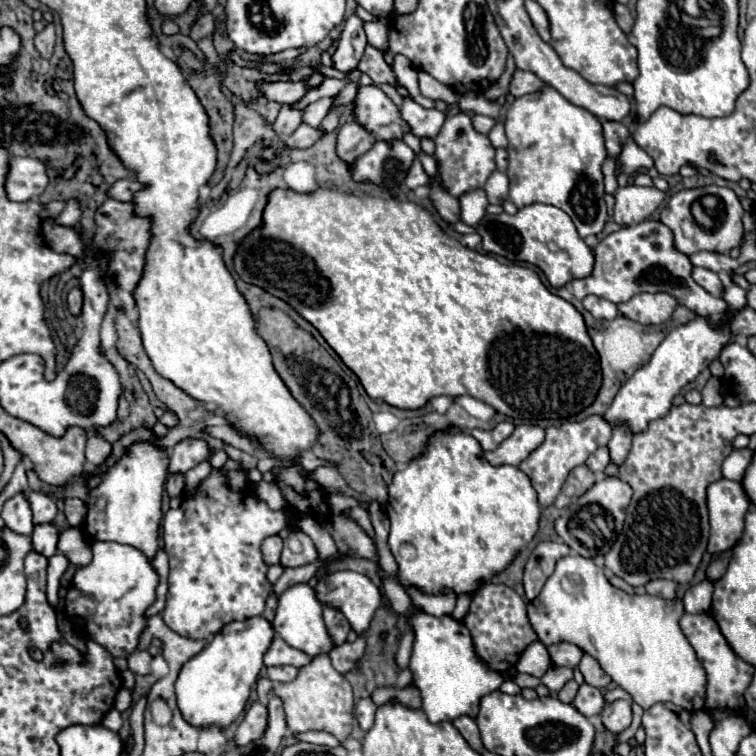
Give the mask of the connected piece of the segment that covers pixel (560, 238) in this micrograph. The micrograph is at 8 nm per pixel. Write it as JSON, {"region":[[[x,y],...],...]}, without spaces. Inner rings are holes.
{"region":[[[530,204],[520,208],[516,214],[486,214],[478,226],[476,232],[482,236],[482,246],[486,252],[504,256],[512,262],[530,262],[538,266],[544,276],[548,278],[552,288],[560,288],[568,284],[574,278],[584,278],[588,272],[592,272],[592,250],[584,244],[584,240],[578,236],[570,216],[566,212],[560,212],[556,206],[546,204]],[[550,244],[554,244],[558,250],[552,252]]]}

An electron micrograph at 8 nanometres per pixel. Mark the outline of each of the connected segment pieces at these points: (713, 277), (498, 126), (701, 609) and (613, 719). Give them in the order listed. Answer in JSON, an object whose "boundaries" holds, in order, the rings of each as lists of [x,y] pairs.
{"boundaries":[[[[694,268],[694,280],[704,288],[708,290],[710,294],[714,296],[722,296],[724,294],[724,284],[720,282],[718,274],[716,272],[710,272],[706,268]]],[[[496,122],[494,128],[488,132],[488,138],[492,142],[494,148],[506,148],[508,146],[508,140],[506,140],[506,134],[504,134],[504,124],[502,122]]],[[[708,580],[690,586],[684,594],[684,608],[688,614],[708,614],[710,602],[712,602],[712,582]]],[[[616,700],[612,704],[608,704],[604,710],[602,710],[602,722],[604,726],[614,732],[614,734],[620,734],[622,730],[626,730],[632,722],[632,710],[630,710],[630,702],[626,700]]]]}

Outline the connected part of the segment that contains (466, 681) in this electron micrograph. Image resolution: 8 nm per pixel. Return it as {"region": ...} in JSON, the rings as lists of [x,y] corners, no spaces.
{"region":[[[420,612],[408,618],[408,624],[416,634],[414,652],[408,666],[412,670],[414,684],[422,692],[422,710],[426,712],[428,720],[436,724],[444,720],[452,722],[460,716],[476,718],[480,698],[500,688],[504,682],[502,674],[490,670],[488,664],[478,658],[474,652],[472,636],[462,622],[456,622],[450,616],[436,618]]]}

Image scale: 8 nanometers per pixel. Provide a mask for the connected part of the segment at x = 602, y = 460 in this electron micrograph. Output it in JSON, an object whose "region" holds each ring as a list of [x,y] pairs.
{"region":[[[606,446],[598,448],[598,450],[596,450],[594,454],[590,454],[588,460],[586,460],[586,466],[588,466],[594,474],[602,474],[608,464],[610,464],[610,454],[608,454],[608,448],[606,448]]]}

